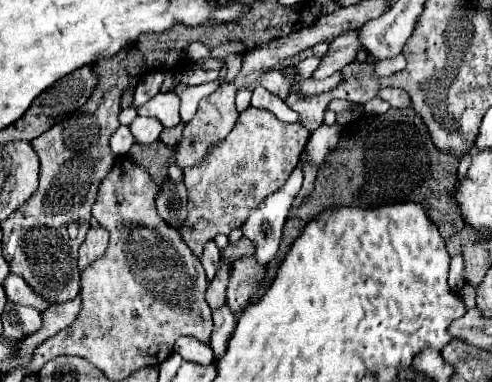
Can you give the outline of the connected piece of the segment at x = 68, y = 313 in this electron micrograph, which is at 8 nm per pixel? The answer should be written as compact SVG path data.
M76 296L74 300L68 300L62 304L50 304L48 310L42 314L44 318L42 330L38 330L38 334L32 334L30 340L22 340L22 346L20 346L22 362L18 362L18 366L28 366L28 362L32 360L32 350L44 340L58 334L60 330L68 328L76 320L80 308L82 308L82 296Z

